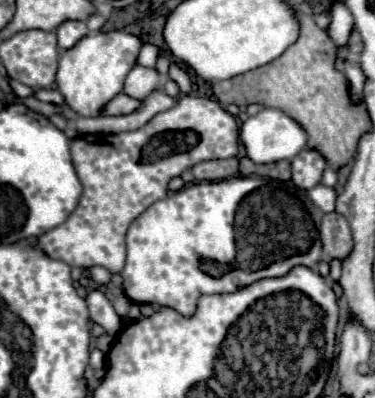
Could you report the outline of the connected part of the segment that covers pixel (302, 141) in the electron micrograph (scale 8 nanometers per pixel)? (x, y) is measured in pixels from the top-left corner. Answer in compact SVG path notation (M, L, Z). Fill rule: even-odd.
M264 107L258 115L248 117L242 123L240 139L246 147L246 155L254 163L274 163L280 159L294 159L308 145L308 133L304 131L304 127L300 127L300 123L296 123L284 111L272 107Z

